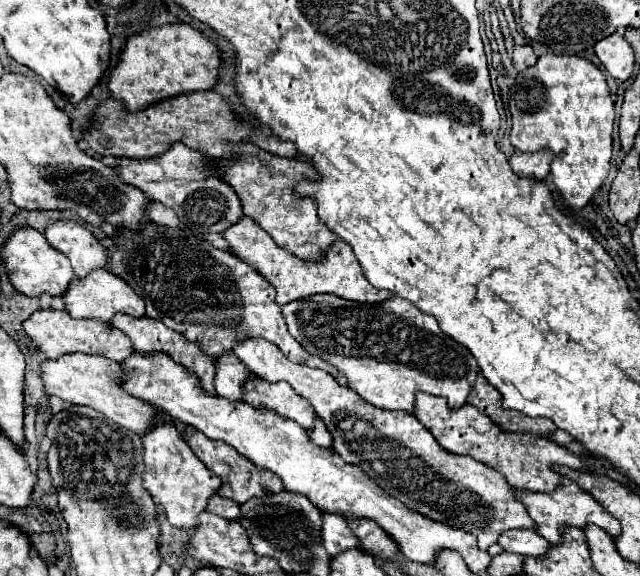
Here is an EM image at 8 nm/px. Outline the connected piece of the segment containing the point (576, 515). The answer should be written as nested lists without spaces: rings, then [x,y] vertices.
[[[564,481],[564,485],[560,485],[554,493],[532,493],[532,491],[518,491],[518,499],[526,505],[528,515],[538,523],[536,533],[542,535],[546,541],[550,541],[552,545],[562,543],[562,527],[578,527],[584,529],[588,525],[598,525],[602,527],[612,539],[616,539],[620,535],[620,523],[606,511],[600,507],[600,503],[596,503],[596,499],[592,499],[590,493],[582,491],[576,483],[572,481]]]

